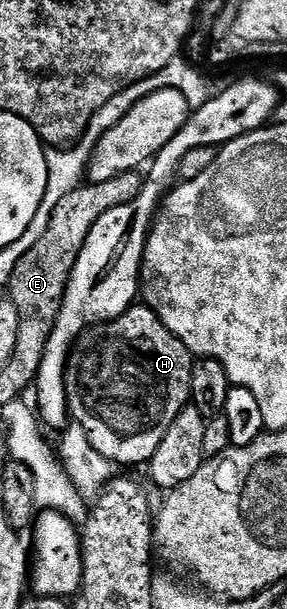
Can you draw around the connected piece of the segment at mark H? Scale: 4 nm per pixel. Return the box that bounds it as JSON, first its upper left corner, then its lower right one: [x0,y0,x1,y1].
[65,303,194,466]

